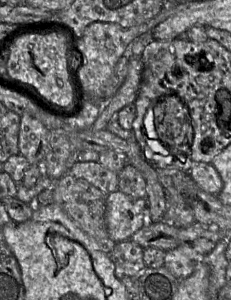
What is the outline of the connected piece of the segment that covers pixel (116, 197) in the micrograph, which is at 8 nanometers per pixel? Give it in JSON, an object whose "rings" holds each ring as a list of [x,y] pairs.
{"rings":[[[120,190],[106,195],[106,228],[117,243],[130,240],[147,222],[147,199],[134,199]]]}

